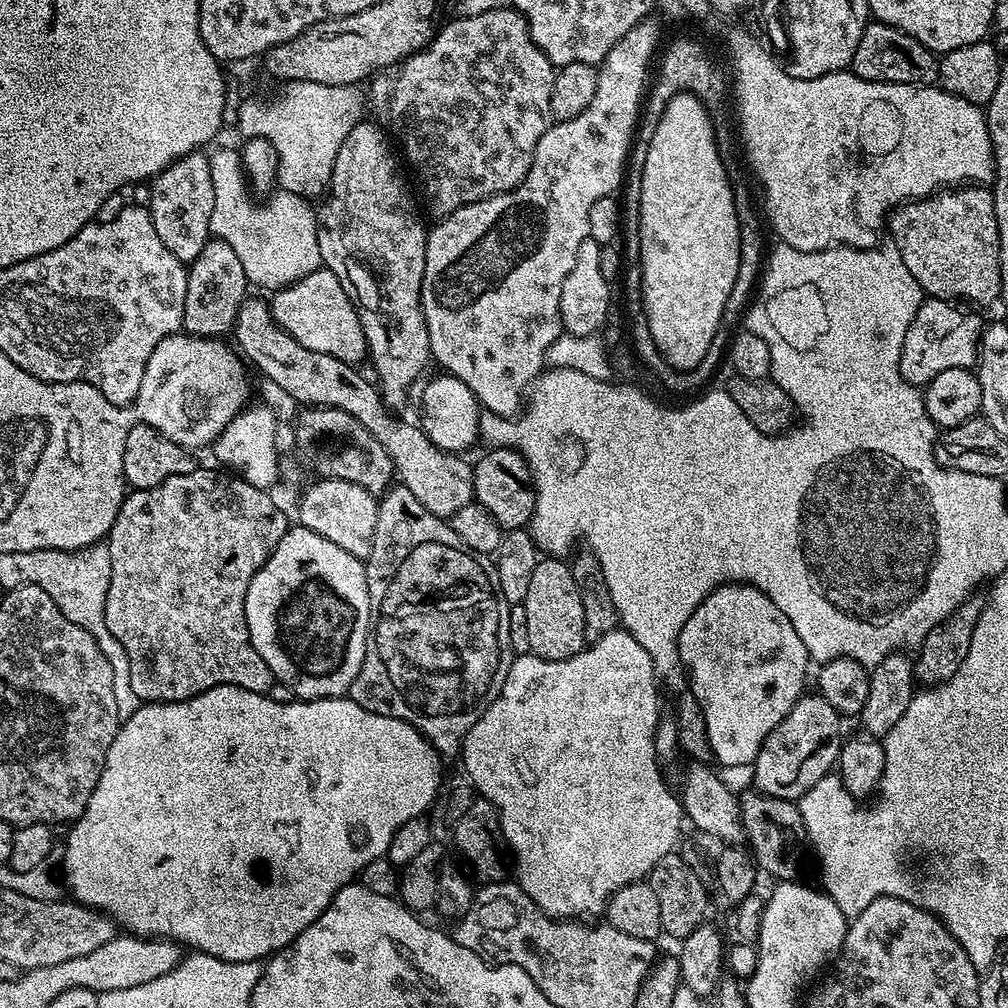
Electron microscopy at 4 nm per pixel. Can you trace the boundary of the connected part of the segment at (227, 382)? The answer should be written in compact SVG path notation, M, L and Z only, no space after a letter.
M187 334L168 336L158 342L150 362L146 362L146 374L142 374L142 386L134 401L135 419L185 446L208 446L218 439L229 422L244 411L252 392L245 361L224 342Z

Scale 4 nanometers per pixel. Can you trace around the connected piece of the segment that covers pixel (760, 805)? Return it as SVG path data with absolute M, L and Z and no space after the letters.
M749 790L739 797L740 827L743 839L750 849L761 873L769 872L773 881L783 882L793 879L792 848L807 841L808 835L802 822L799 807L791 800L774 798L755 790Z

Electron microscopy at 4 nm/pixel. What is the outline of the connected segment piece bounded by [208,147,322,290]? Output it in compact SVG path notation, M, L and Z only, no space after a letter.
M234 147L220 148L208 156L210 178L214 178L214 214L210 214L211 235L226 242L242 262L249 285L279 290L306 278L322 267L318 250L318 212L298 194L276 190L265 204L252 204L240 153Z

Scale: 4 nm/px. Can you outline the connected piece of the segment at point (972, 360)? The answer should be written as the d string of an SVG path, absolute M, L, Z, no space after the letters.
M924 299L914 314L914 322L910 322L910 330L906 330L906 338L900 351L900 376L908 384L927 386L942 370L955 368L975 369L980 354L980 338L982 323L976 316L967 316L964 312L952 312L948 316L948 324L935 324L932 321L931 299Z

